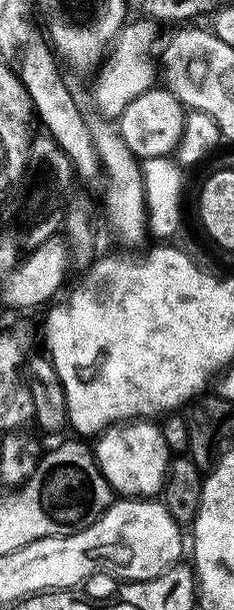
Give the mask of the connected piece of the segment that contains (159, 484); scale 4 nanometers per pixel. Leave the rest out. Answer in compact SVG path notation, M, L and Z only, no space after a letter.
M128 421L109 427L95 440L96 463L117 496L152 499L163 492L170 466L170 452L163 430L156 425L152 421Z

